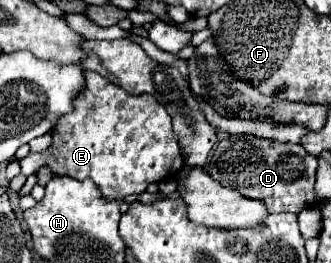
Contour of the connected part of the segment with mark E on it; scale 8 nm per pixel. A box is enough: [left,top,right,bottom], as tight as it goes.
[21,71,185,201]

